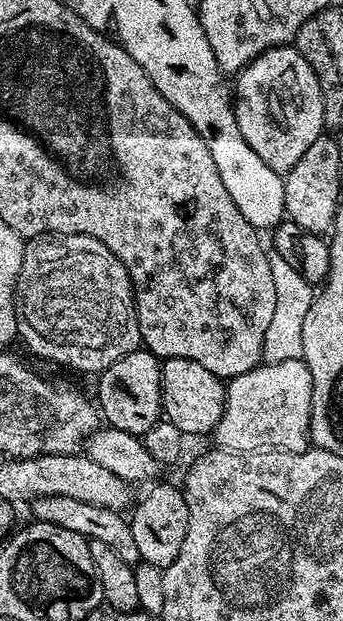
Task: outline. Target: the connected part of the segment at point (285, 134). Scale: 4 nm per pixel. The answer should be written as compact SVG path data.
M280 45L250 62L237 74L236 81L238 89L236 85L234 114L240 135L244 135L248 147L252 147L252 151L256 151L256 155L260 155L260 159L272 167L272 171L283 175L289 173L296 163L300 163L300 155L304 155L304 151L308 151L308 147L312 147L312 143L316 143L316 139L324 133L324 99L320 95L320 83L316 83L312 67L308 67L304 55L300 55L293 47Z

